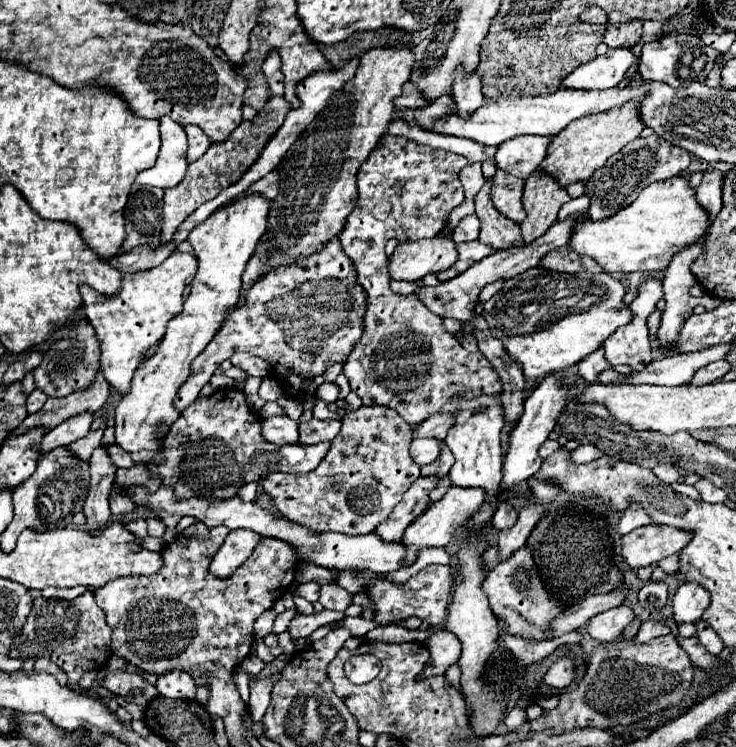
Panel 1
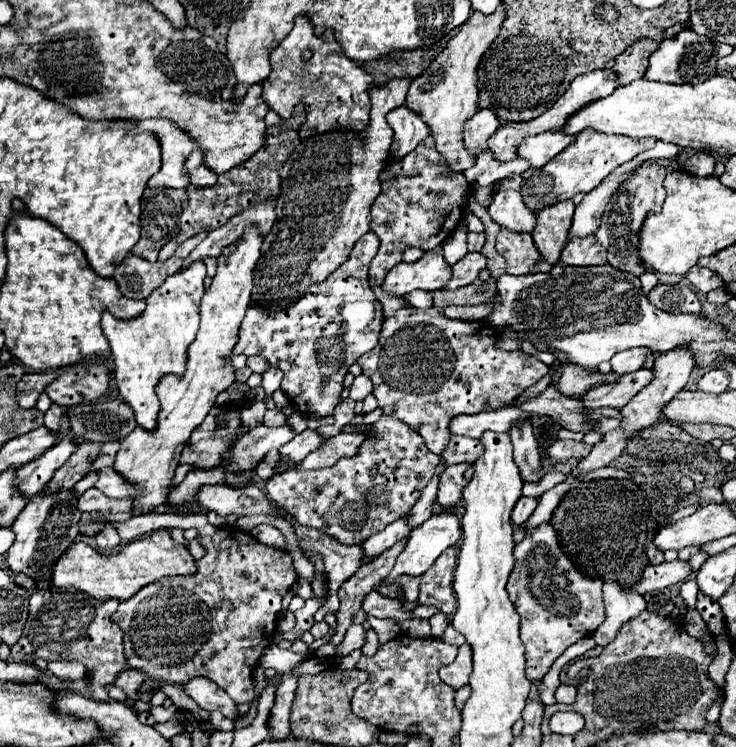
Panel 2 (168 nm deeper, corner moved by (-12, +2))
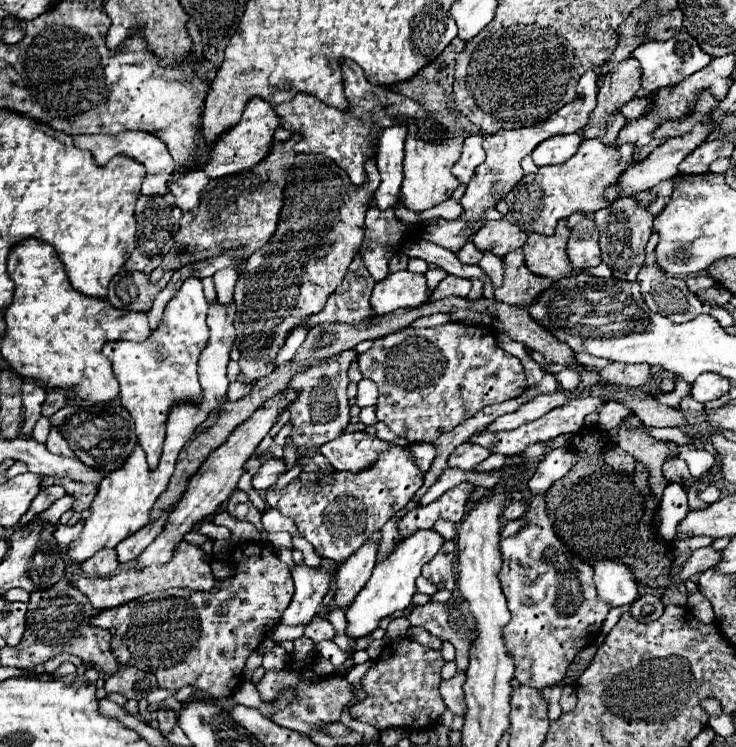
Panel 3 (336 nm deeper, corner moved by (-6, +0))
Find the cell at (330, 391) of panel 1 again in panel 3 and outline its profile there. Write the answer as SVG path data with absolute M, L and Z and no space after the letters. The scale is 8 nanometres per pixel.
M362 379L362 381L358 383L356 405L360 405L360 407L376 405L376 399L378 399L378 387L376 387L370 379Z

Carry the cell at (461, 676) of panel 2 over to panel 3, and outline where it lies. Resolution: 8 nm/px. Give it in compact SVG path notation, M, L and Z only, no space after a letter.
M456 673L452 679L442 681L440 685L440 693L446 707L460 717L466 715L466 703L464 703L464 691L462 691L464 681L466 681L466 673Z

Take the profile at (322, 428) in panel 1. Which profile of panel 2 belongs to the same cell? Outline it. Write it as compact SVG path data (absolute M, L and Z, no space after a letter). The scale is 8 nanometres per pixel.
M306 429L298 433L290 443L280 447L280 455L288 461L302 461L310 451L316 451L324 443L324 437L316 429Z

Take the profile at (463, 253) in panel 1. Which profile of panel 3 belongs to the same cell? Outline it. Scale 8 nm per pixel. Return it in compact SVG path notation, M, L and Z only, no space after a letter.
M446 275L446 279L434 289L432 293L432 299L438 301L438 299L444 299L448 295L456 295L456 297L466 297L472 289L472 283L468 279L462 279L462 277L456 277L456 275Z

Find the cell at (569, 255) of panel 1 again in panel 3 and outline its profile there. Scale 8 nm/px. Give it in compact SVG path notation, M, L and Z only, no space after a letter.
M586 215L568 237L568 257L574 271L590 269L600 265L600 247L598 247L598 227L590 215Z

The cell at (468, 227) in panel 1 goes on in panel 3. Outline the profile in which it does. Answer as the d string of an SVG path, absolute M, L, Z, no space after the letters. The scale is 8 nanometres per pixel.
M470 241L470 243L466 243L466 245L462 247L462 251L458 251L458 259L460 259L462 263L466 263L466 265L478 265L480 259L482 259L482 251L478 251L478 249L474 247L474 243Z

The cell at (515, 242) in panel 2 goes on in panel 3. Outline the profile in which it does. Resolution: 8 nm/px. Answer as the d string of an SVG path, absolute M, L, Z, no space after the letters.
M514 249L504 257L504 285L496 289L494 295L498 301L508 305L530 307L530 303L550 287L550 283L550 279L532 275L524 265L522 249Z

